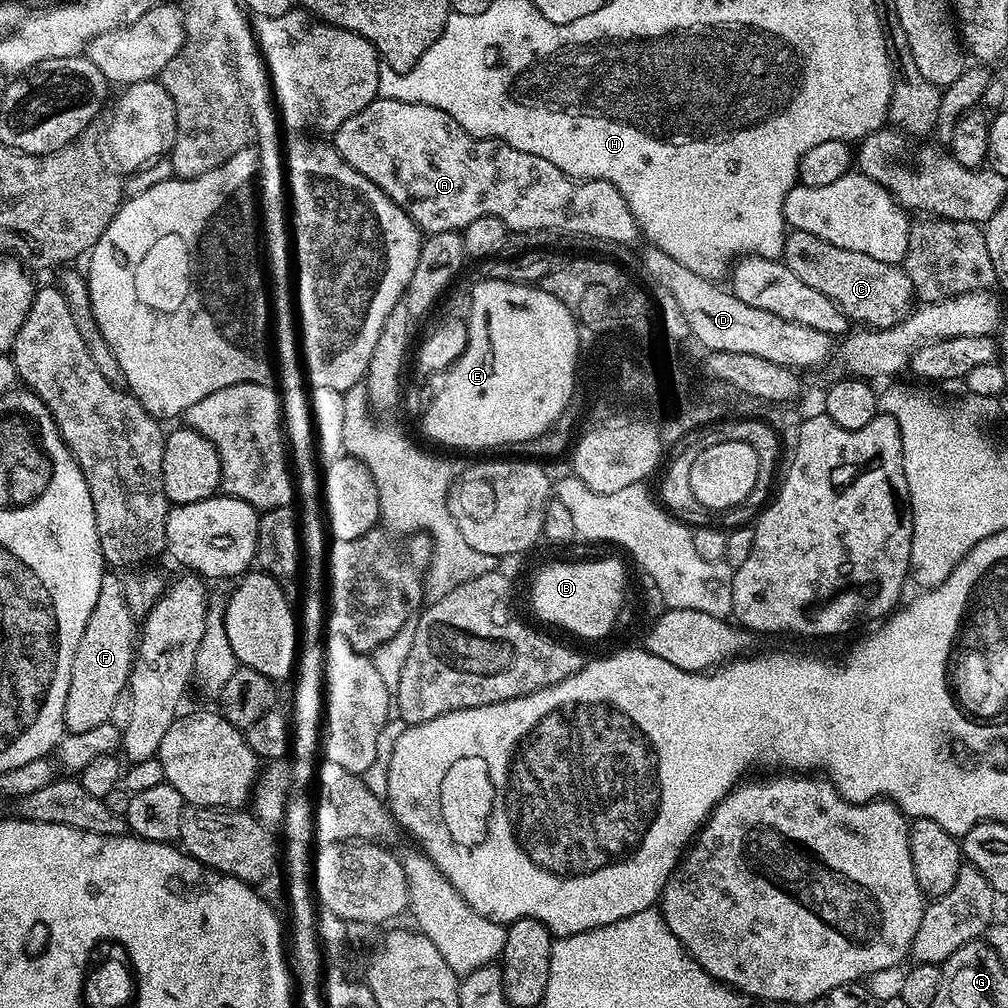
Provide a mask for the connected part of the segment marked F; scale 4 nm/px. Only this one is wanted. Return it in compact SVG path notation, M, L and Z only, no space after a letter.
M116 574L105 575L101 582L98 600L94 602L94 610L90 610L78 650L74 650L74 662L70 666L70 690L66 694L64 707L65 733L82 734L82 730L94 730L94 726L108 723L114 701L128 686L134 655L134 614L126 606L121 577L112 575Z

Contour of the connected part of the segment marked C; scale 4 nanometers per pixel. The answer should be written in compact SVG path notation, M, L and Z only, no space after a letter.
M795 230L785 235L782 259L787 268L794 270L794 274L798 274L802 282L806 282L806 286L818 290L821 294L826 294L826 298L833 300L844 311L849 321L856 323L857 320L860 323L857 325L867 326L869 329L893 328L895 324L901 324L914 307L912 283L900 264L878 262L878 258L870 258L870 254L858 254L858 250L846 250L814 234Z

